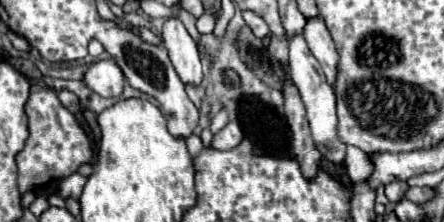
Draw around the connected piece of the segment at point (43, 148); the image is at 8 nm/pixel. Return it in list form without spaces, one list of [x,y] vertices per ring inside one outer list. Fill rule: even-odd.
[[[32,86],[24,112],[28,116],[28,138],[26,146],[16,156],[18,186],[22,194],[48,182],[66,178],[74,174],[80,164],[92,160],[92,146],[84,128],[76,122],[74,114],[60,104],[54,88]]]

